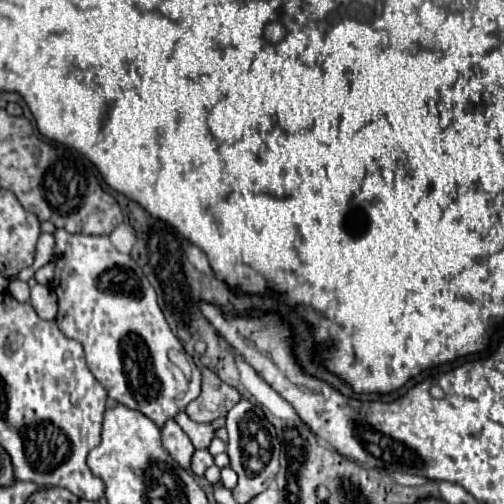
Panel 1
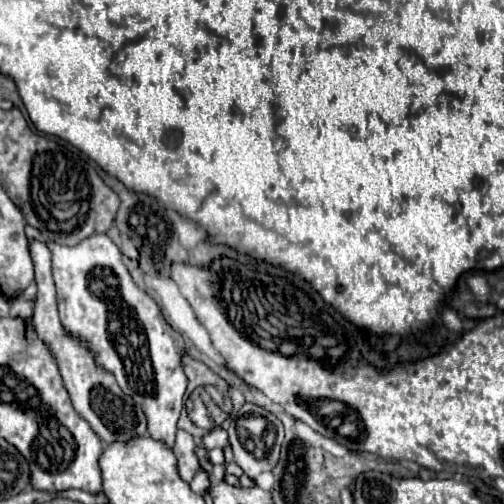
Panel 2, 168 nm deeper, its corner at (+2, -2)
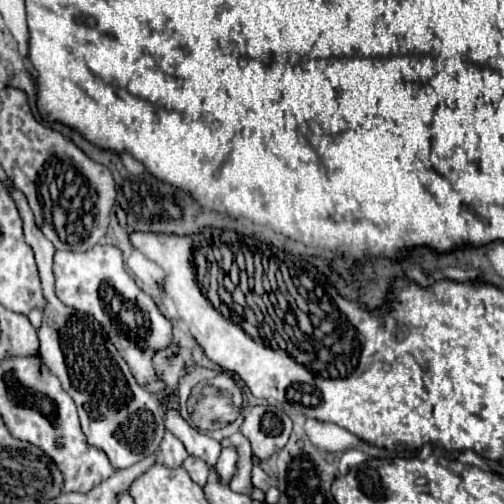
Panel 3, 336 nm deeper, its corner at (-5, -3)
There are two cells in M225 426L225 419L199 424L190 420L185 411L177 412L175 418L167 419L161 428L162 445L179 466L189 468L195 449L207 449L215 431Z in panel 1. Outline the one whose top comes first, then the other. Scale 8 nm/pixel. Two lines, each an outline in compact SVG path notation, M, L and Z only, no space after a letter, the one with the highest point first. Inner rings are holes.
M185 411L177 412L174 420L186 432L195 449L207 449L215 436L215 431L225 426L225 419L222 418L217 418L212 423L199 424L190 420Z
M174 418L167 419L167 422L162 425L161 439L162 445L171 454L171 458L174 458L179 466L189 468L195 446Z

